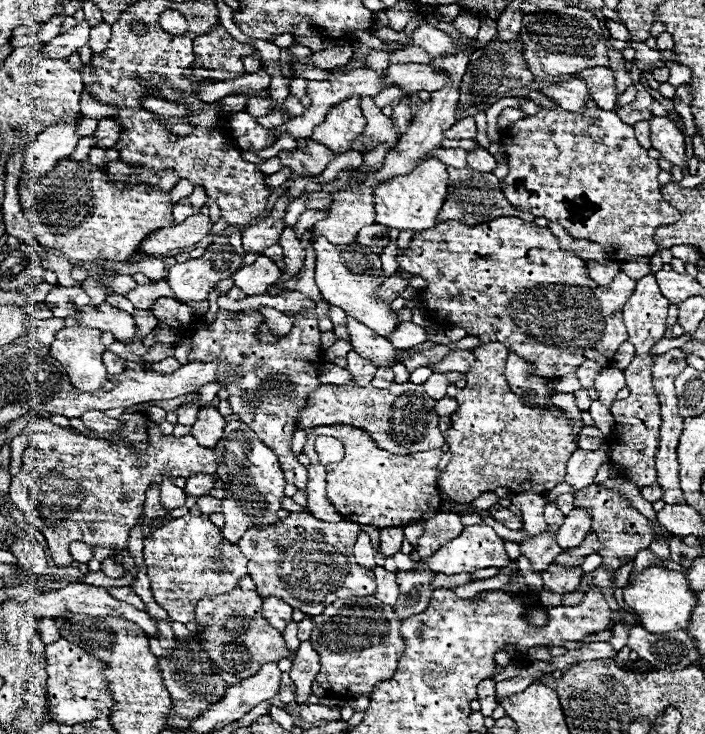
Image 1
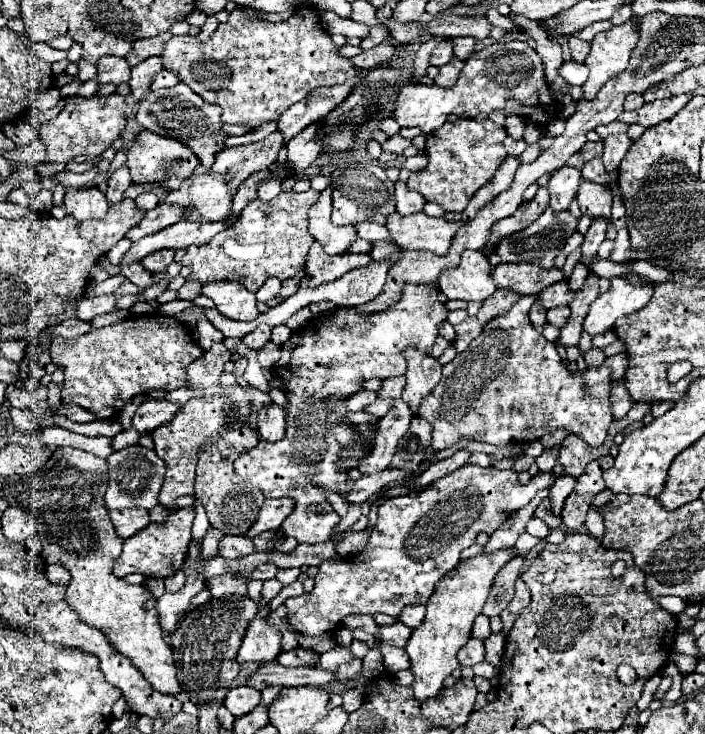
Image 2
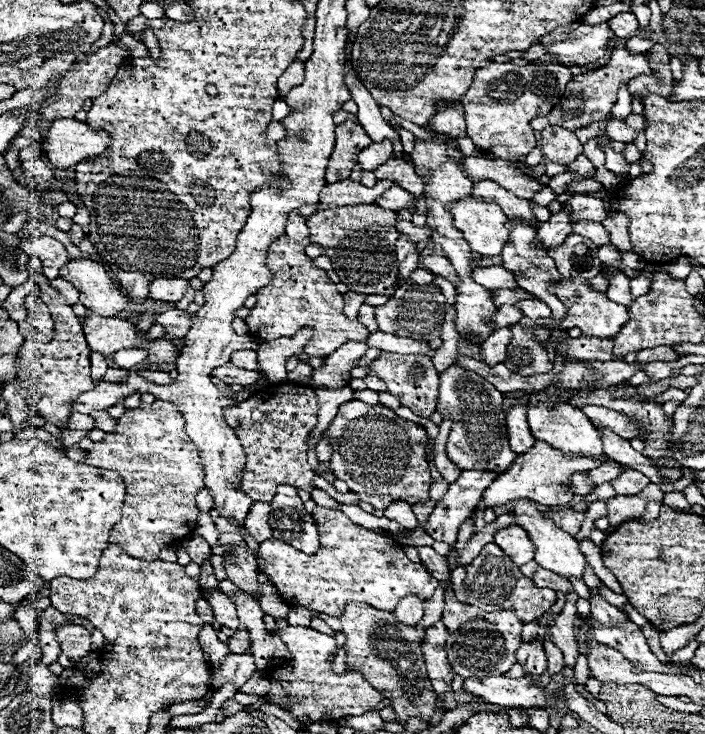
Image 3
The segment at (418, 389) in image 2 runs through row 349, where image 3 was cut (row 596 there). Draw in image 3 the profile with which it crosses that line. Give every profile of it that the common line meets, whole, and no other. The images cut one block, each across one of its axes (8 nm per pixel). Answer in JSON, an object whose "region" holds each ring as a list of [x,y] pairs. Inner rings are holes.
{"region":[[[406,596],[394,610],[396,618],[406,626],[416,626],[424,616],[424,604],[418,596]]]}

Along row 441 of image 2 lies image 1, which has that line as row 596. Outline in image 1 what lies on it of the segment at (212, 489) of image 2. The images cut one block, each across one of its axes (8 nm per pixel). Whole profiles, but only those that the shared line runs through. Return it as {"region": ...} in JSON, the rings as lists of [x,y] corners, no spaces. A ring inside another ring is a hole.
{"region":[[[232,590],[216,598],[202,598],[196,606],[198,638],[212,662],[236,678],[250,678],[264,662],[278,662],[292,656],[280,630],[272,628],[262,616],[262,598],[254,590]]]}

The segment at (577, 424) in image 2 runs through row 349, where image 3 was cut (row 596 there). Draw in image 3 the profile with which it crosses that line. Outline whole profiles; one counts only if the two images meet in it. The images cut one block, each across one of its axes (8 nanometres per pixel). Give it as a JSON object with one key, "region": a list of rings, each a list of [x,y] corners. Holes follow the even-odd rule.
{"region":[[[488,542],[482,548],[482,552],[470,562],[464,582],[466,582],[468,604],[482,608],[482,610],[516,610],[516,614],[522,618],[522,622],[530,622],[530,620],[542,616],[556,602],[554,590],[534,586],[534,582],[530,578],[526,578],[520,572],[520,568],[494,542]]]}

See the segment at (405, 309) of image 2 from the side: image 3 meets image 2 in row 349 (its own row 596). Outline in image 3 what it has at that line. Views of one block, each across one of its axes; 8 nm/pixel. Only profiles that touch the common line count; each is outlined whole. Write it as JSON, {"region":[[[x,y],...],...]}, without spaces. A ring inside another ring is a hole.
{"region":[[[318,506],[312,516],[320,532],[318,554],[308,556],[296,552],[290,544],[276,538],[260,544],[258,564],[262,572],[270,576],[286,604],[340,616],[348,600],[366,602],[376,610],[392,612],[408,594],[416,594],[422,600],[428,600],[434,594],[438,580],[426,572],[424,564],[410,562],[394,538],[362,528],[338,510]]]}

